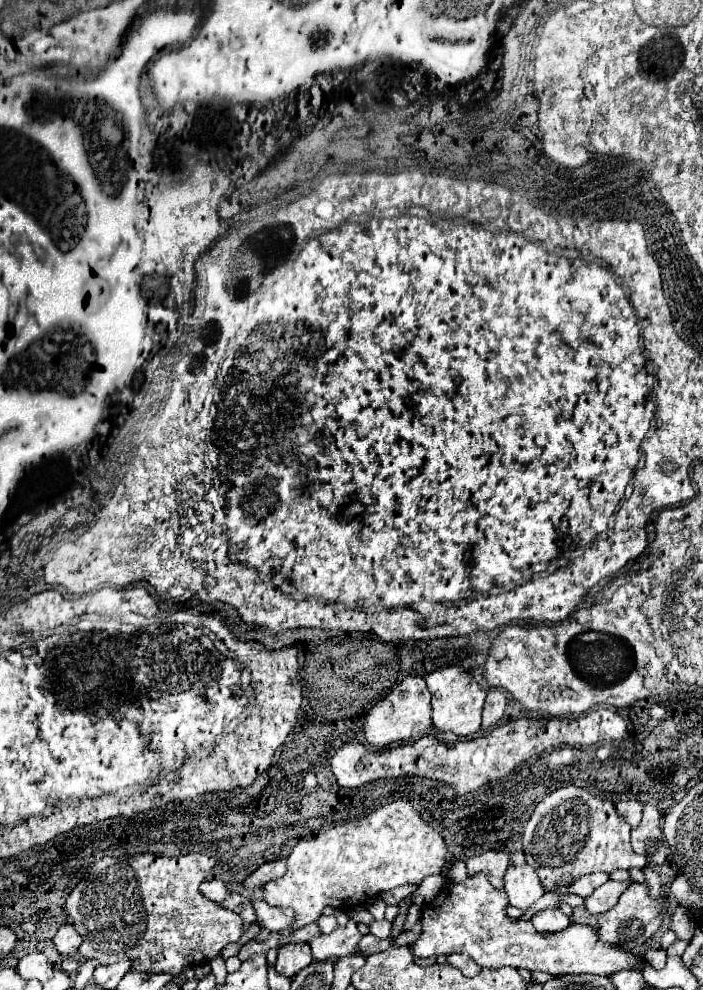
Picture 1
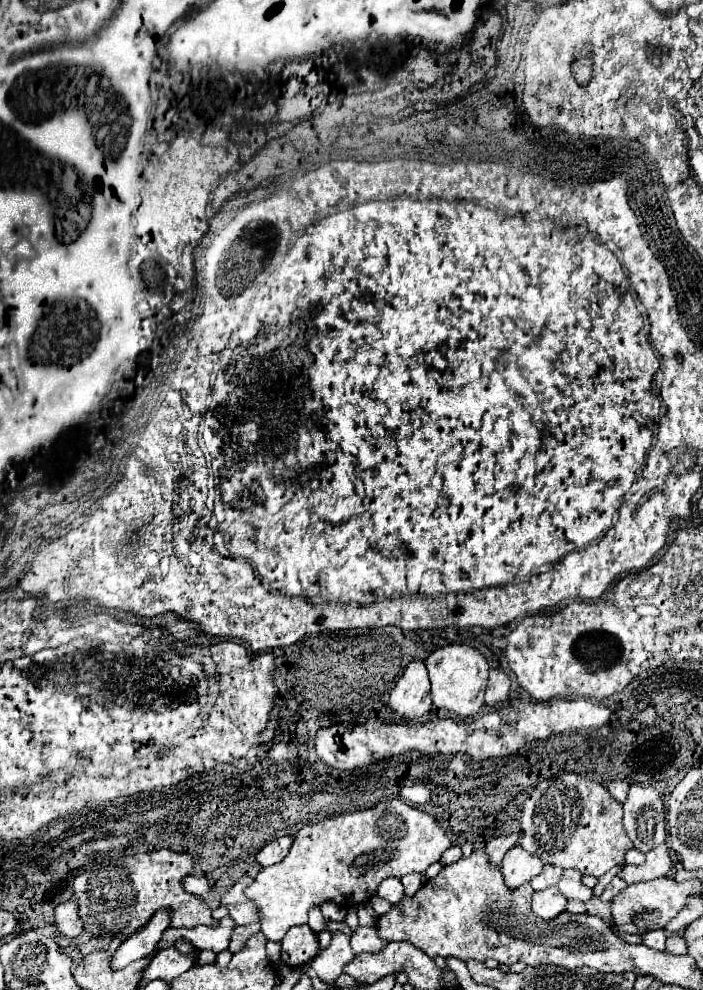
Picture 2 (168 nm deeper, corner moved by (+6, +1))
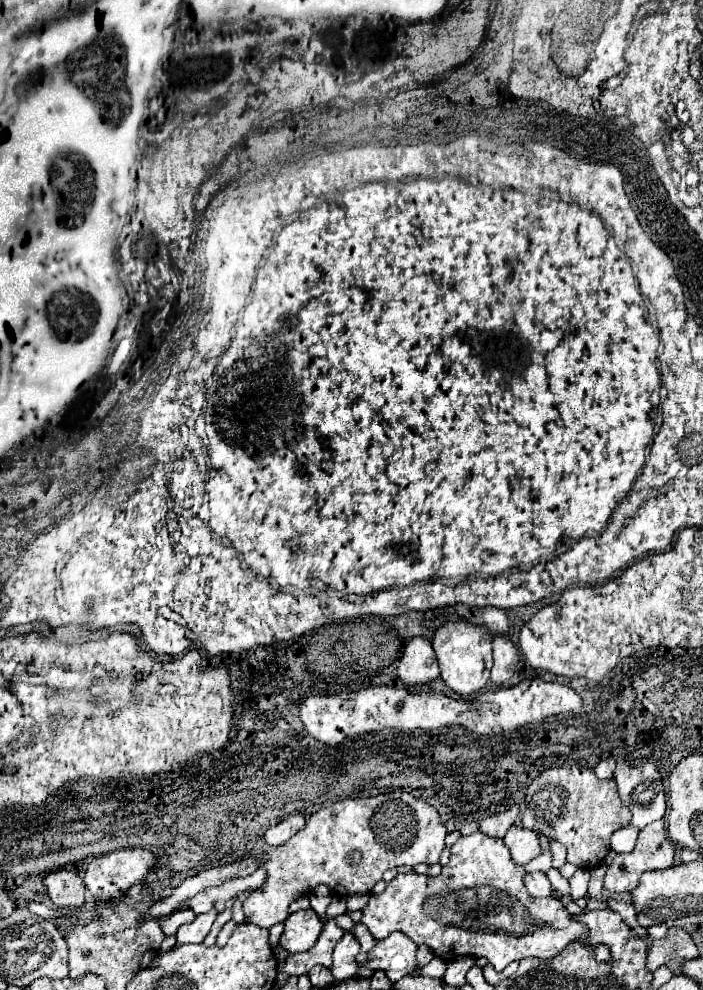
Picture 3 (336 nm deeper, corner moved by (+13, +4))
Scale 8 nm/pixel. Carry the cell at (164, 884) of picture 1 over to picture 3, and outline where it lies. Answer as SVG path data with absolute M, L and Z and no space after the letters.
M118 849L106 853L88 863L84 875L86 889L98 901L106 899L100 901L100 905L106 905L126 893L130 885L144 881L156 863L156 855L146 849Z

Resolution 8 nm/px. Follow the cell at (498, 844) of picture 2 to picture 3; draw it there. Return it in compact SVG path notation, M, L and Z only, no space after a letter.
M512 805L502 813L494 813L480 823L480 831L494 835L494 837L504 837L506 831L516 823L518 813L520 813L520 805Z

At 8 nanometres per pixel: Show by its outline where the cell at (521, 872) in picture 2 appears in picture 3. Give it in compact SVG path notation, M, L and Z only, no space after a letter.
M512 825L508 829L504 843L510 849L514 863L518 863L518 865L526 865L530 859L534 859L538 853L542 853L538 835L534 831L518 827L518 825Z

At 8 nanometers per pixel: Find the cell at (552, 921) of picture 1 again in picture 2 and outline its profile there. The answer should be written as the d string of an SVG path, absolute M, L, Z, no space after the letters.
M547 888L533 894L533 912L543 920L551 920L565 910L567 900L559 894L557 888Z

